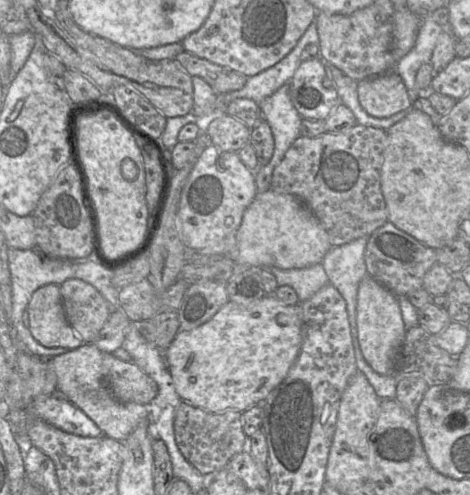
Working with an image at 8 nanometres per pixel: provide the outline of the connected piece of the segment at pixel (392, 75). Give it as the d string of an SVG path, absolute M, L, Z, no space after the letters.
M394 70L358 82L357 90L361 107L375 118L389 118L412 108L405 84Z

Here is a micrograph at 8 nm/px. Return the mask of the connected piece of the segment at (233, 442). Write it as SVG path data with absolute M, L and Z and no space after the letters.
M181 401L174 419L174 434L185 459L208 479L225 468L233 456L246 449L247 436L243 431L242 413L237 411L207 413Z

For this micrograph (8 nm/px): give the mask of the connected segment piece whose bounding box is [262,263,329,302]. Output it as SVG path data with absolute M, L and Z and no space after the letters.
M321 263L301 269L279 269L276 267L262 268L269 270L275 277L278 286L292 287L299 299L304 302L329 283L327 274Z

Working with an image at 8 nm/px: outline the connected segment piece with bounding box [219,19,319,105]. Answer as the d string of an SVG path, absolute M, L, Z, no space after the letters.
M316 19L307 28L294 49L278 63L254 76L248 77L246 84L240 90L219 96L222 96L225 105L236 98L248 98L259 104L281 86L290 82L302 61L302 53L309 44L319 45Z

